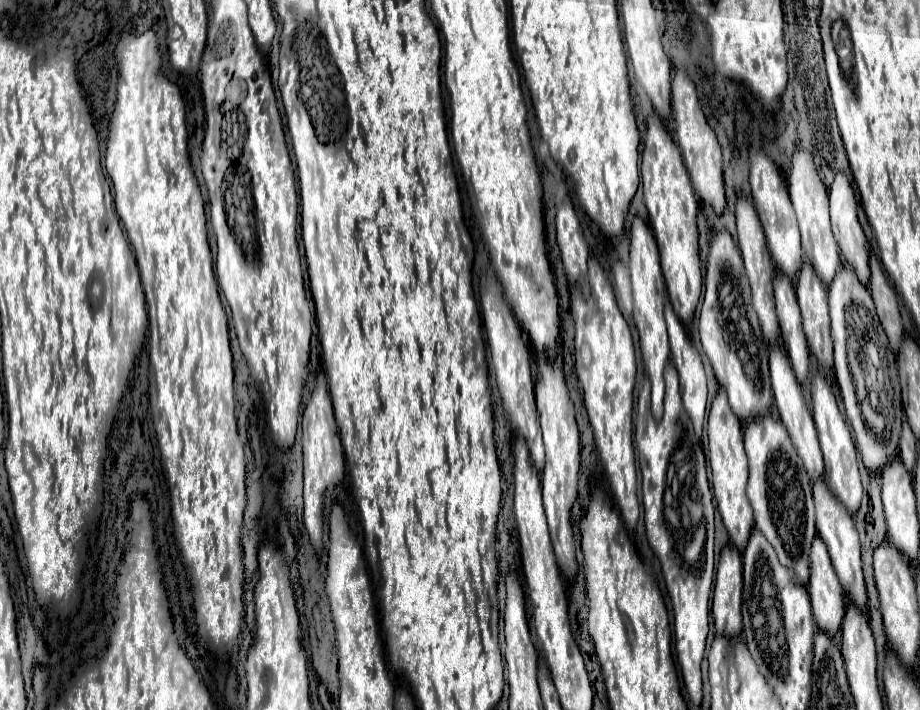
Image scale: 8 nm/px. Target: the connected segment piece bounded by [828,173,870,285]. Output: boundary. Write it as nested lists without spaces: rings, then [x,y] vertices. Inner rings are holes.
[[[844,173],[836,175],[834,185],[828,189],[828,197],[830,197],[832,231],[838,241],[840,251],[842,251],[842,257],[854,269],[860,283],[868,285],[870,247],[868,247],[868,241],[864,237],[862,225],[856,215],[858,203],[854,197],[852,185]]]

